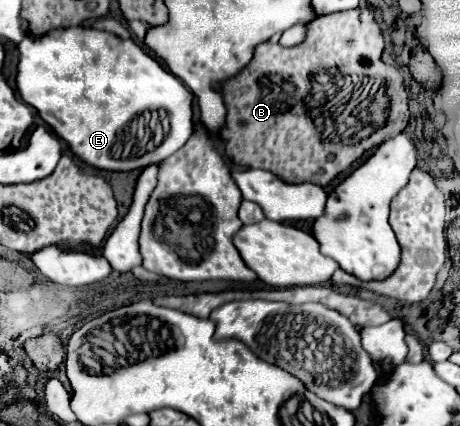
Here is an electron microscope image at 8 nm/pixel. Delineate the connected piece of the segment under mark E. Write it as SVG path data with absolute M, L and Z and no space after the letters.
M78 25L66 27L66 29L54 29L42 37L24 37L18 45L20 51L20 61L18 61L18 75L16 75L16 89L22 97L24 103L32 105L38 109L40 117L52 127L52 131L62 137L70 149L88 165L104 171L134 171L134 169L144 169L152 163L162 163L166 157L174 155L192 135L192 91L182 85L180 79L176 79L172 73L164 71L148 53L144 53L131 38L120 39L112 33L98 31L90 26Z

